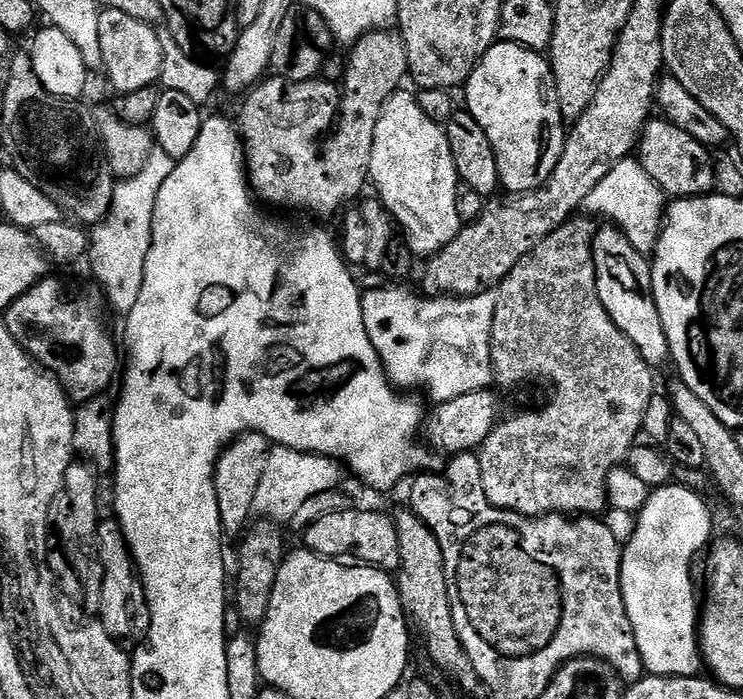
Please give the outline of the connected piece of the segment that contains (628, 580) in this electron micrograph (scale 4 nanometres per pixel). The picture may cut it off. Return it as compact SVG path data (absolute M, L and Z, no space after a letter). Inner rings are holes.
M669 482L663 488L651 489L648 501L635 517L633 536L622 548L622 598L626 602L626 614L638 642L638 654L644 663L645 673L653 676L695 676L702 668L702 660L698 655L698 600L696 604L696 588L692 585L692 559L709 547L713 536L712 512L700 494L683 482Z

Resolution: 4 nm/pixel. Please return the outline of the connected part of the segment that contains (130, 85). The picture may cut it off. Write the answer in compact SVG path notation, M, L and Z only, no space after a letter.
M104 8L98 18L98 38L102 42L102 72L117 88L117 93L133 92L153 87L159 81L162 70L162 42L160 32L146 22L138 22L138 18L130 18L130 14L122 14L122 10Z

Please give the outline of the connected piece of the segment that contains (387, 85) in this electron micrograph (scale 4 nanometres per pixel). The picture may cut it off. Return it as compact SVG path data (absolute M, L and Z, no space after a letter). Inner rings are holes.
M388 30L369 32L353 44L345 63L341 88L319 78L306 82L264 78L243 97L238 131L244 149L246 175L253 193L265 205L297 208L312 216L332 216L345 207L343 204L347 200L354 199L363 190L364 183L369 183L368 167L380 111L393 93L401 89L401 83L408 76L403 41L395 33L390 33Z

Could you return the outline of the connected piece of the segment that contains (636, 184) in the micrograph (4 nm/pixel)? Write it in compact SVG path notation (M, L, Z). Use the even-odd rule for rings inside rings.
M629 158L617 162L610 174L606 174L606 178L594 186L588 196L587 207L609 216L612 219L609 221L635 242L639 252L647 253L650 245L659 237L662 217L666 212L666 197L664 191L650 178L650 174L646 174L639 159Z

